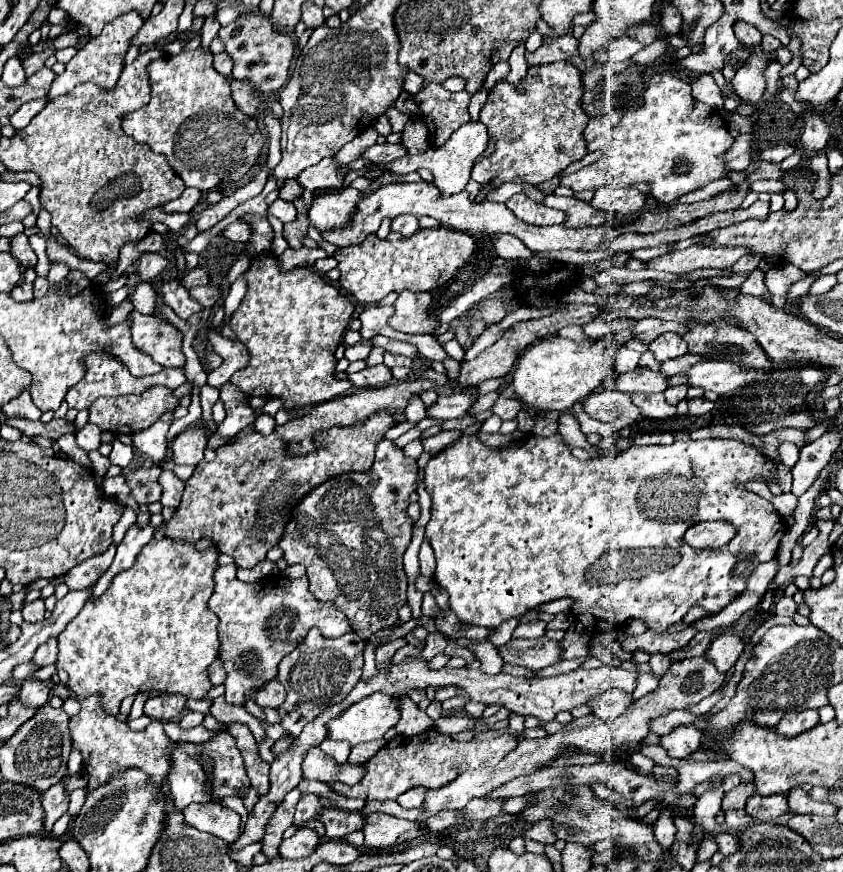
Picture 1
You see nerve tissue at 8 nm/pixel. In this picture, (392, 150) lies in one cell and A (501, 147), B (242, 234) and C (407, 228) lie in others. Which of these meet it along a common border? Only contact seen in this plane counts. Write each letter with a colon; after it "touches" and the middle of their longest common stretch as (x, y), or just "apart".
A: apart
B: apart
C: apart

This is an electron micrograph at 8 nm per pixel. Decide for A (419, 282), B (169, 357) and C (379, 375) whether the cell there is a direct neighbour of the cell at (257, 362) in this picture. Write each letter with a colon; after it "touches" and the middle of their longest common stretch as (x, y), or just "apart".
A: touches (346, 292)
B: apart
C: touches (352, 383)

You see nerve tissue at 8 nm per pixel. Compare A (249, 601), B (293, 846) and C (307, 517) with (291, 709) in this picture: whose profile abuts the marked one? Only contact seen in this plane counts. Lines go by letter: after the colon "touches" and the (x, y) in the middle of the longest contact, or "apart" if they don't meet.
A: touches (303, 639)
B: apart
C: touches (360, 636)

